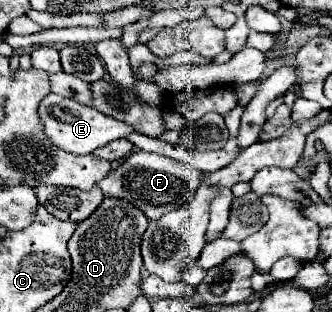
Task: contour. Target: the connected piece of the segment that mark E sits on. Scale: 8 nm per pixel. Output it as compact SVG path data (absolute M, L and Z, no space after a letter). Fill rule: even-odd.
M47 94L41 100L41 120L45 124L45 134L47 138L51 138L51 142L59 148L63 148L65 152L73 152L73 154L91 154L95 148L101 148L117 138L125 138L127 134L133 132L133 126L125 124L125 122L117 122L101 112L97 112L91 106L81 106L71 98L65 96L57 96L57 94ZM47 102L47 116L43 114L43 104Z

